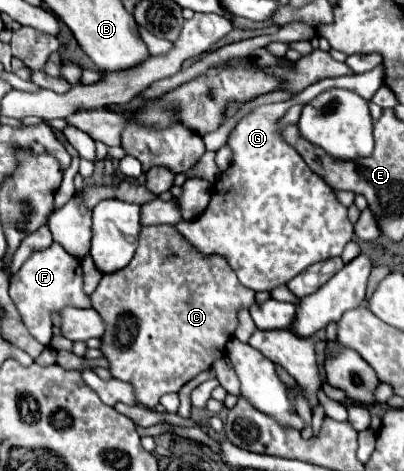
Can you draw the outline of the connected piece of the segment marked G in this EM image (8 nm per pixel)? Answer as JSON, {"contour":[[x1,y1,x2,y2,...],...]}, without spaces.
{"contour":[[378,65,370,73,324,79,290,100,258,105,246,113,228,137,232,163,218,179,206,211,194,221,180,221,174,225,176,231,198,249,198,253,222,255,240,283,252,291,270,291,288,283,306,267,342,255,344,245,354,237,348,211,336,199,334,189,284,141,278,121,293,105,310,103,332,87,350,89,370,101,382,85,382,75,384,67]]}

